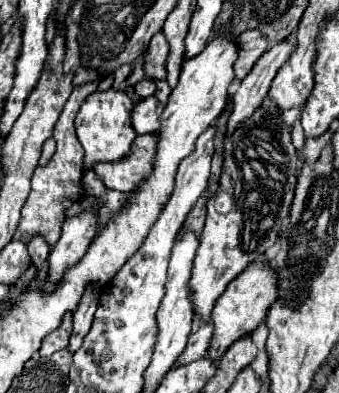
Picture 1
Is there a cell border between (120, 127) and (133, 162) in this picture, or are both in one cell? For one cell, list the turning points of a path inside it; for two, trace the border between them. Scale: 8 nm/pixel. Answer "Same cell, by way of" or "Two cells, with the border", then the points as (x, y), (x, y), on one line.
Two cells, with the border (92, 168), (94, 165), (97, 165), (97, 162), (120, 161), (121, 158), (124, 158), (132, 150), (133, 140), (135, 140), (135, 138), (138, 135)

